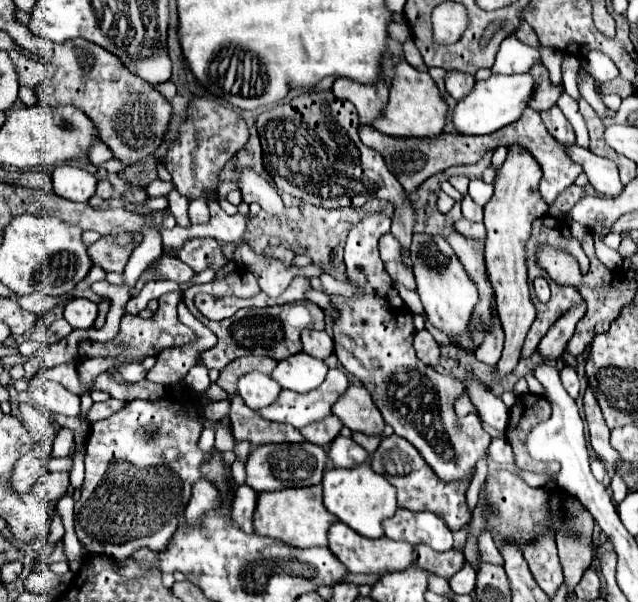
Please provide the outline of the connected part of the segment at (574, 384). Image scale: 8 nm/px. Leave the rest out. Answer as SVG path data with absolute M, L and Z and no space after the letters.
M565 365L565 367L561 369L561 381L563 381L565 391L567 391L573 399L577 399L577 395L579 395L579 379L577 379L577 373L575 373L569 365Z

